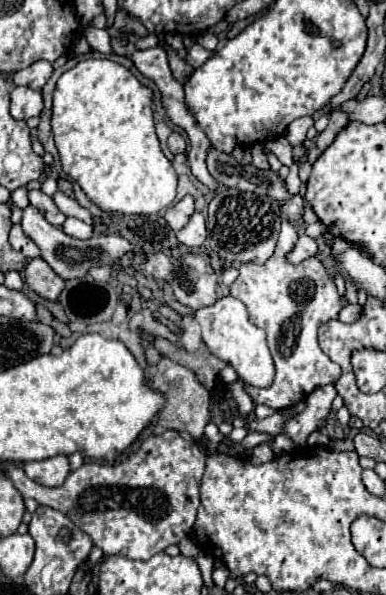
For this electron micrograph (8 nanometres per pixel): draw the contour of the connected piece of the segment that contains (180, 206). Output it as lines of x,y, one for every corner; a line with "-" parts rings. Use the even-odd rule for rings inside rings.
185,195
181,201
177,201
173,207
167,209
165,213
165,221
169,223
169,227
173,231
179,231
181,227
185,227
185,223
189,221
189,215
193,215
193,197

